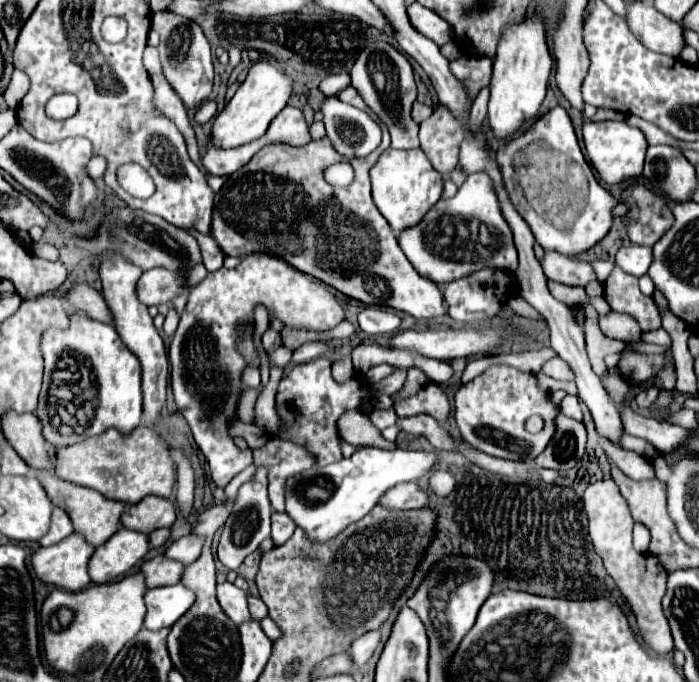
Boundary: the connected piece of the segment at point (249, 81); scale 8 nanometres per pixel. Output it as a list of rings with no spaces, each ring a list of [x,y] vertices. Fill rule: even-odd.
[[[264,61],[254,63],[252,69],[248,71],[244,83],[238,87],[238,91],[230,99],[230,103],[214,117],[214,125],[212,125],[214,145],[238,147],[238,145],[244,145],[244,143],[250,143],[250,141],[262,137],[266,133],[270,121],[286,107],[292,93],[294,93],[294,83],[286,71],[276,69],[274,65],[264,63]]]

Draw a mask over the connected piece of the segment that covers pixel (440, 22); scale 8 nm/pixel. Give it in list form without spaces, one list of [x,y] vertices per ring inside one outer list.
[[[412,3],[408,9],[408,17],[412,27],[420,29],[420,33],[424,33],[424,37],[432,39],[436,45],[446,45],[450,41],[454,41],[452,35],[452,27],[432,9],[420,5],[420,3]]]

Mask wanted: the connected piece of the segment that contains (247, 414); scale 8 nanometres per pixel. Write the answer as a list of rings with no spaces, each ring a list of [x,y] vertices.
[[[246,387],[246,391],[244,391],[242,397],[240,397],[240,403],[238,403],[238,419],[240,419],[240,421],[244,421],[244,423],[254,423],[254,419],[256,419],[254,405],[256,405],[256,401],[258,401],[258,395],[260,395],[258,389]]]

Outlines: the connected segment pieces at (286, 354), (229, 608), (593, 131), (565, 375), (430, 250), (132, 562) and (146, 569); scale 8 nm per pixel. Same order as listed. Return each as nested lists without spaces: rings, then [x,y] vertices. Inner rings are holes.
[[[278,347],[278,349],[276,349],[268,359],[274,361],[276,365],[284,367],[284,365],[290,361],[290,357],[292,357],[292,351],[290,351],[290,349],[286,349],[286,347]]]
[[[222,583],[218,585],[218,603],[224,609],[224,613],[228,617],[232,617],[232,621],[236,625],[240,625],[242,621],[246,621],[250,617],[248,613],[248,601],[246,601],[246,591],[238,589],[234,583]]]
[[[584,121],[582,135],[590,163],[596,167],[602,181],[606,181],[608,185],[634,179],[642,173],[648,143],[638,127],[630,127],[626,121]]]
[[[554,357],[554,359],[546,361],[542,365],[542,373],[552,377],[552,379],[560,379],[560,381],[574,381],[576,379],[576,375],[570,369],[570,365],[566,361],[562,361],[560,357]]]
[[[474,173],[468,175],[462,187],[448,203],[438,201],[418,225],[402,229],[398,233],[398,243],[408,257],[408,261],[416,267],[422,277],[432,279],[442,285],[464,277],[466,273],[474,273],[478,269],[488,267],[488,235],[490,235],[490,267],[506,269],[514,273],[518,267],[518,255],[512,241],[512,231],[504,221],[498,197],[494,193],[494,185],[488,175]]]
[[[122,527],[94,551],[88,567],[90,577],[94,583],[108,583],[136,567],[148,551],[148,535]]]
[[[156,555],[148,559],[140,571],[144,573],[148,587],[162,587],[178,583],[182,579],[184,565],[180,561],[170,561],[166,555]]]

